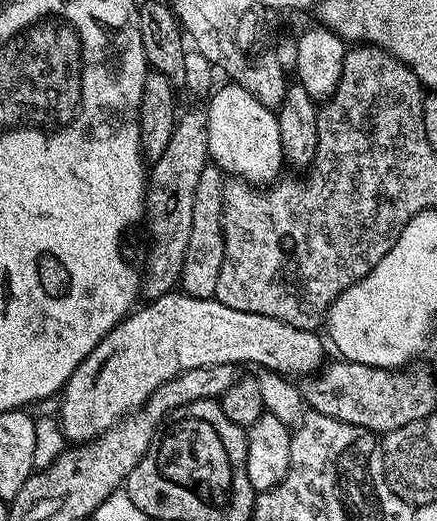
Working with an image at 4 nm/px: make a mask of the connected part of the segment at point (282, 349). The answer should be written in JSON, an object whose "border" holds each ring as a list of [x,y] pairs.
{"border":[[[171,291],[142,304],[123,317],[122,322],[111,333],[104,335],[104,339],[96,343],[94,350],[66,380],[56,417],[67,442],[94,441],[116,422],[135,413],[152,395],[152,391],[160,387],[160,383],[168,383],[168,379],[176,379],[176,375],[192,367],[208,367],[212,363],[228,363],[239,367],[258,365],[257,367],[270,369],[273,373],[283,374],[290,379],[305,379],[317,374],[327,360],[327,346],[321,336],[317,337],[319,334],[315,330],[297,329],[268,315],[232,311],[232,307],[224,307],[224,303],[214,297],[200,299],[189,297],[181,291]]]}

